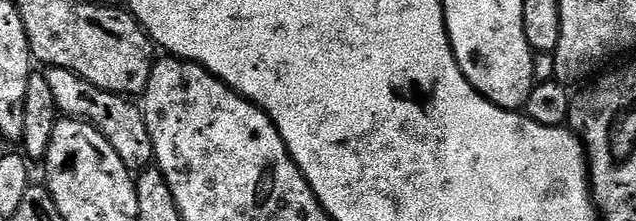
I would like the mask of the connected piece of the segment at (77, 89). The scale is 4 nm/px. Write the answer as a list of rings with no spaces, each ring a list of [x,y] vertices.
[[[47,67],[45,74],[49,90],[53,93],[53,101],[60,112],[73,119],[82,119],[84,123],[90,123],[99,130],[105,141],[109,141],[109,145],[117,149],[117,157],[121,157],[121,161],[131,168],[132,172],[144,170],[154,160],[155,150],[149,137],[147,122],[142,110],[136,104],[134,107],[130,98],[101,89],[87,79],[74,75],[69,69]]]

